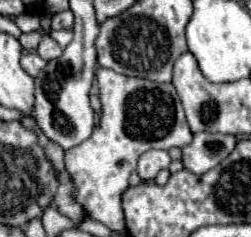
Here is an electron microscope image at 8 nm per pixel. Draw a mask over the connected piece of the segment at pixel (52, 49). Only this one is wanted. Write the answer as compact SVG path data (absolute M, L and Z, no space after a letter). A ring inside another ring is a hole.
M44 35L42 39L40 39L40 45L38 45L38 55L42 57L42 59L46 59L46 61L50 61L50 59L56 59L58 55L62 55L62 49L60 49L60 45L50 37L50 35Z

